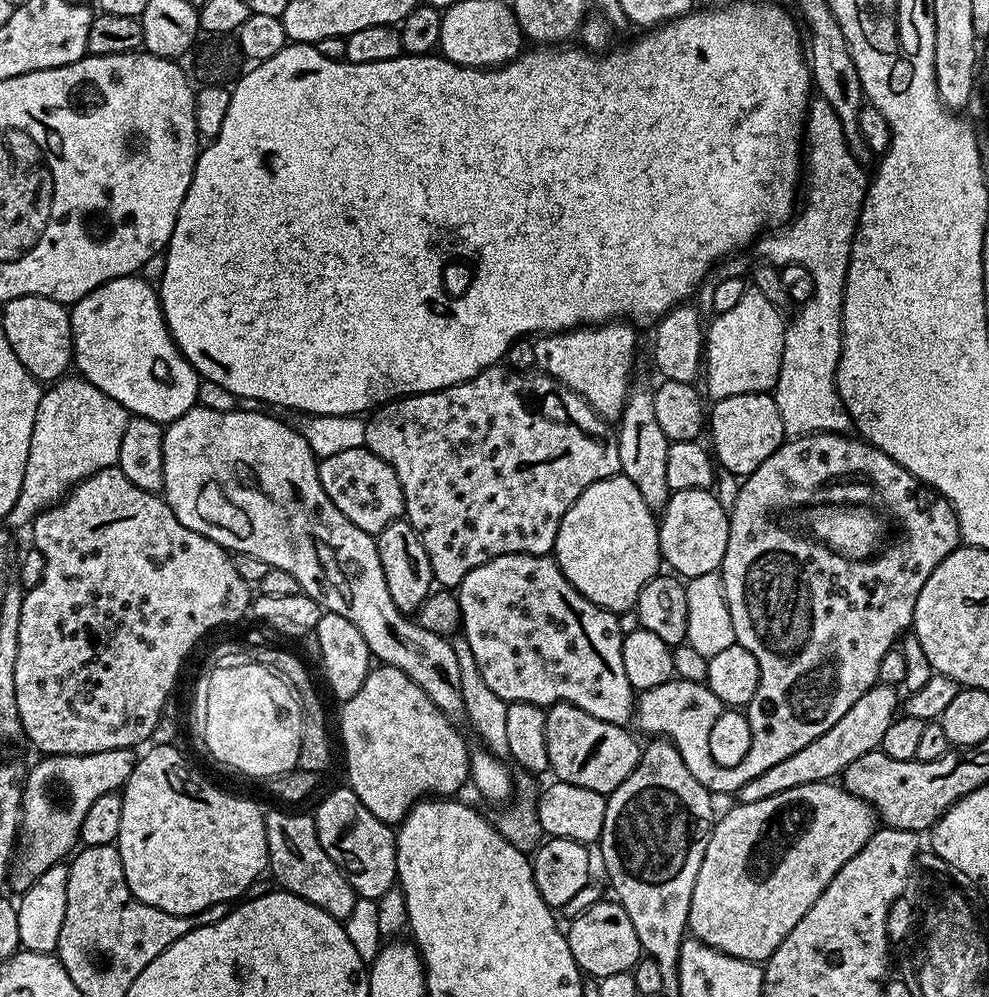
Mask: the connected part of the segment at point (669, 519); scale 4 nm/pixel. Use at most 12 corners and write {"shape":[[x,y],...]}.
{"shape":[[706,488],[672,492],[660,555],[677,577],[717,571],[730,512]]}

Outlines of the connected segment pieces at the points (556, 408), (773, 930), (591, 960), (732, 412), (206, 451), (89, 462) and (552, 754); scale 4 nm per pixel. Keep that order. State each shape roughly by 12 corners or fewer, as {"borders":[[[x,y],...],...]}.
{"borders":[[[493,366],[382,404],[433,581],[548,556],[609,421]],[[836,782],[713,823],[688,932],[767,962],[878,820]],[[601,898],[566,928],[585,977],[631,973],[642,958],[634,922]],[[734,394],[710,408],[715,463],[737,478],[786,439],[775,398]],[[197,406],[164,428],[178,522],[294,574],[447,716],[451,639],[390,598],[304,435]],[[89,380],[41,393],[10,530],[117,465],[130,414]],[[561,702],[546,711],[551,775],[605,794],[641,741]]]}

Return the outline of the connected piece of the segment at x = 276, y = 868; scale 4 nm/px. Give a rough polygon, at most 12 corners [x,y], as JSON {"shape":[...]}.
{"shape":[[264,817],[270,876],[344,922],[357,894],[315,819]]}

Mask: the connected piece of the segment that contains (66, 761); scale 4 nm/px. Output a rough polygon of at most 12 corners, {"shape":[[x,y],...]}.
{"shape":[[119,748],[45,755],[24,781],[7,887],[22,894],[77,847],[82,818],[120,792]]}

